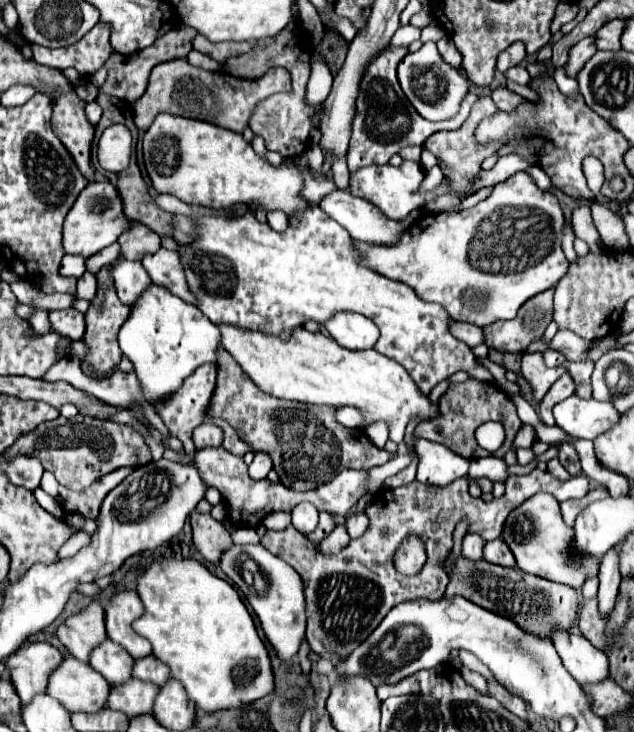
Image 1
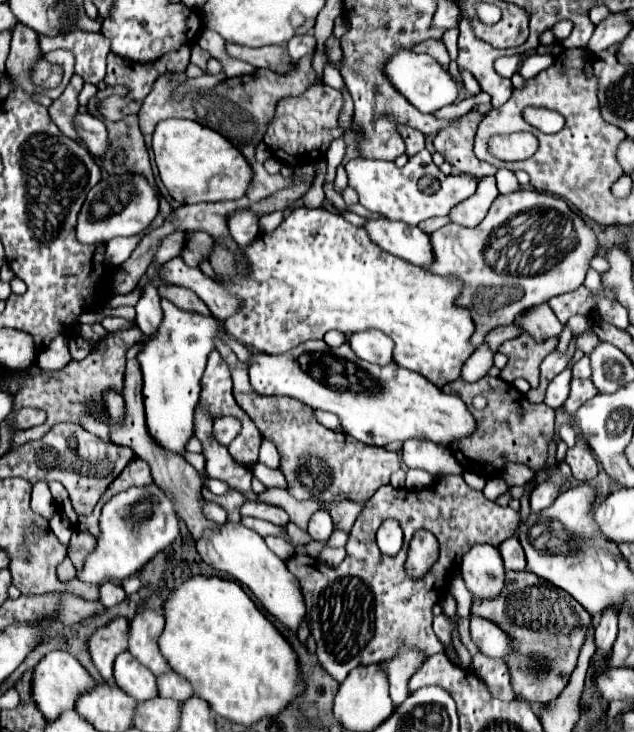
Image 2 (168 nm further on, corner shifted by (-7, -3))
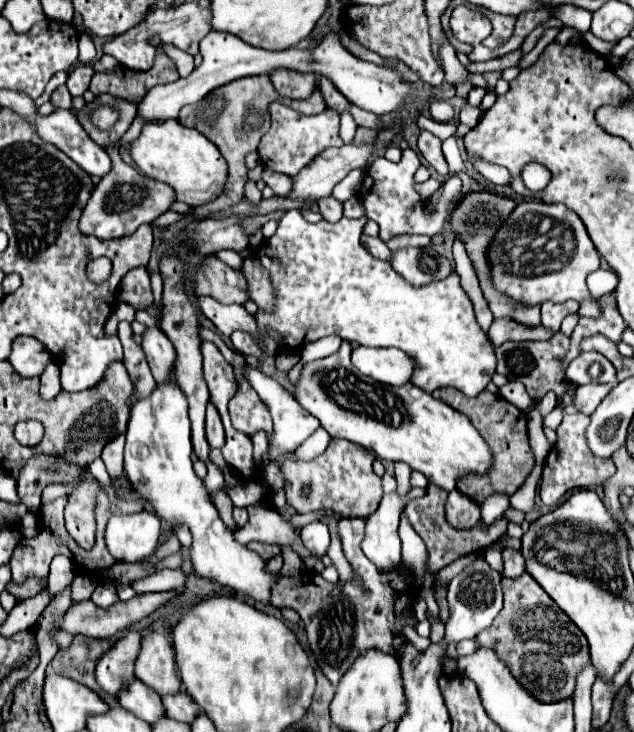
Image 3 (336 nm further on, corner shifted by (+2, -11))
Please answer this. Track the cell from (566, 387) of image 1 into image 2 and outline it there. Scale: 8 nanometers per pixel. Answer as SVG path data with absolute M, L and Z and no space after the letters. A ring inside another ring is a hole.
M572 380L572 390L568 400L564 402L564 410L568 414L574 414L586 400L594 398L598 394L598 388L592 384L592 380Z

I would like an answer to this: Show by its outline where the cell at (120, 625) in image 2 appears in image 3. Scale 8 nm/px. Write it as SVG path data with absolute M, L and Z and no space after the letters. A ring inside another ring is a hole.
M129 630L97 660L95 680L105 692L115 696L119 688L129 678L133 678L133 662L137 658L139 644L141 644L141 634Z

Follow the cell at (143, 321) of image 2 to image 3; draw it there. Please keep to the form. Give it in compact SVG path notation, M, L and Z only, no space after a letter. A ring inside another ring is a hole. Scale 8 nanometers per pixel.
M149 326L143 332L143 352L147 356L147 362L151 366L155 382L165 382L169 376L173 362L175 362L175 348L167 340L167 336L161 332L159 326Z

